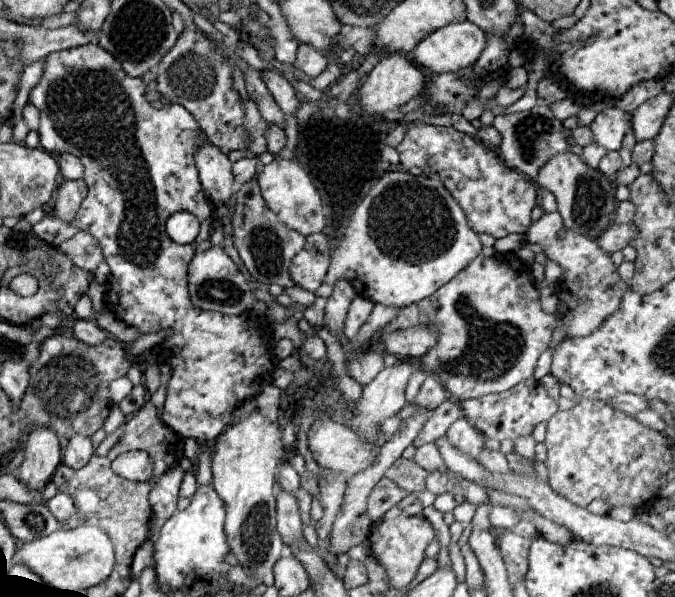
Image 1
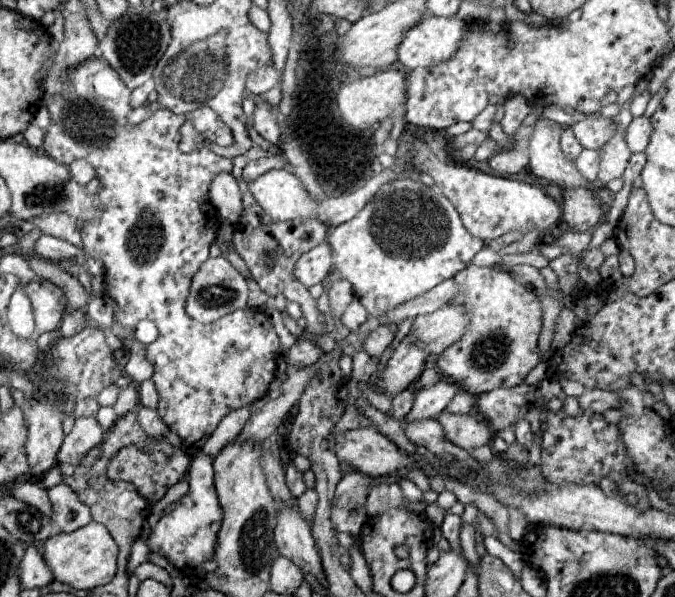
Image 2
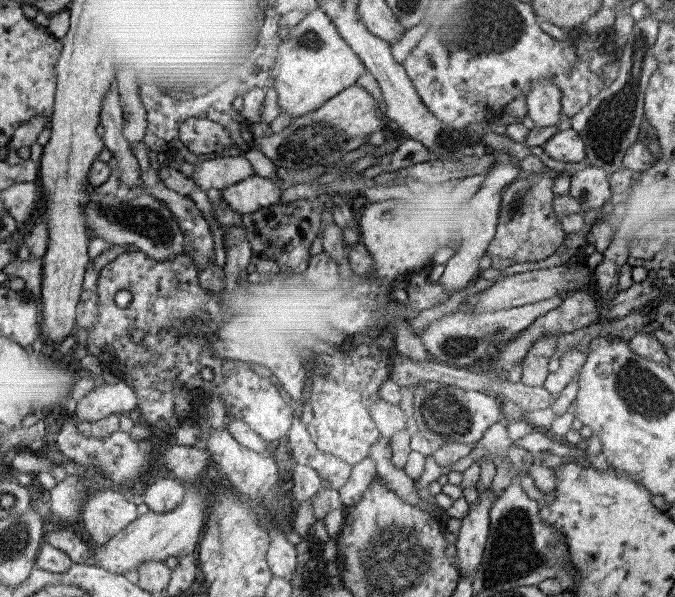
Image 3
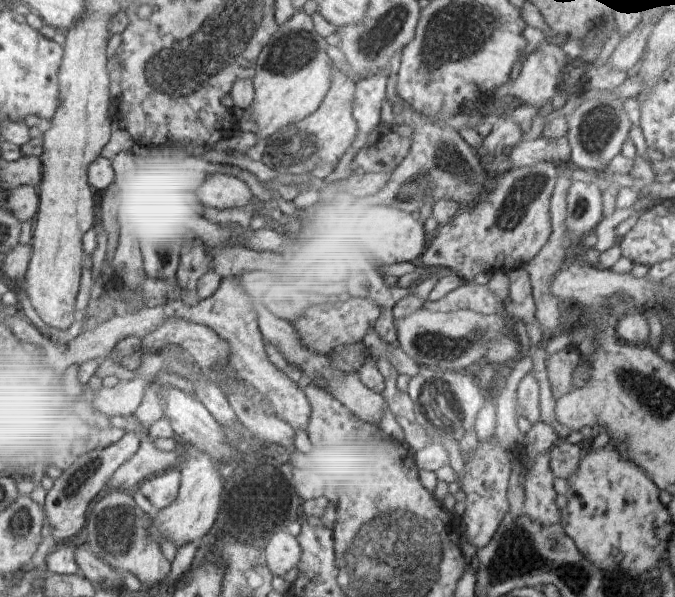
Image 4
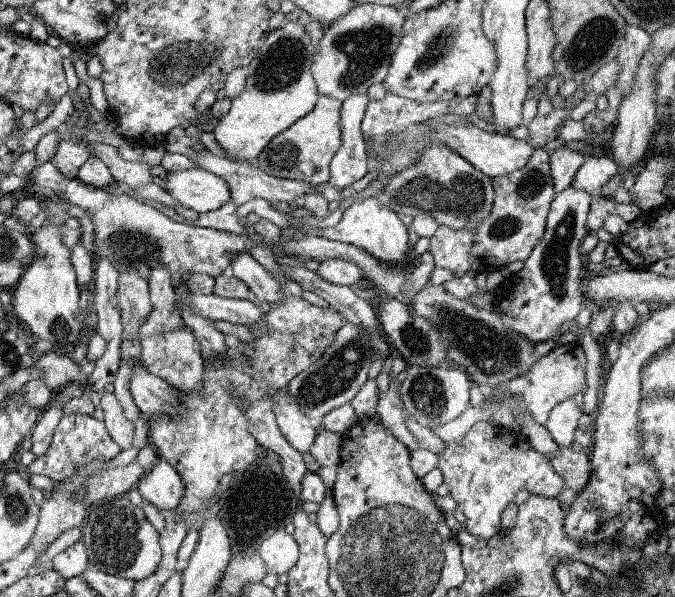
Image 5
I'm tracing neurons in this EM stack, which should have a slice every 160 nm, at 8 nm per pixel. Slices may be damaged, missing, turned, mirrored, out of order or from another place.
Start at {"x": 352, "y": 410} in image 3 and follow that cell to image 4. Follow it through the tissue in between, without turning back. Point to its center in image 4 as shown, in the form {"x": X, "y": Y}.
{"x": 332, "y": 425}

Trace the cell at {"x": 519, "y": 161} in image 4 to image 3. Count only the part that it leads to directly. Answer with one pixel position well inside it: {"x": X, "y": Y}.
{"x": 567, "y": 145}

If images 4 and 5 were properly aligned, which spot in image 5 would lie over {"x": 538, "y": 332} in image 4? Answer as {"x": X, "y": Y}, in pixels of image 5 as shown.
{"x": 538, "y": 332}

